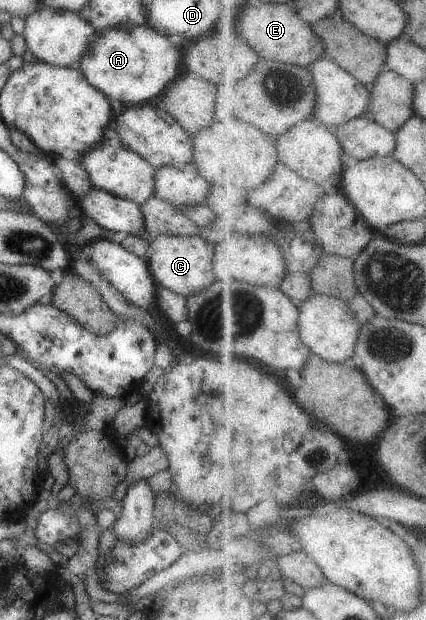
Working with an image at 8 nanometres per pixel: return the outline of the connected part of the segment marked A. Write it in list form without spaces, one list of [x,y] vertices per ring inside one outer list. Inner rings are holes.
[[[149,25],[131,29],[99,31],[77,65],[83,77],[95,89],[124,106],[152,103],[184,71],[182,50]]]

